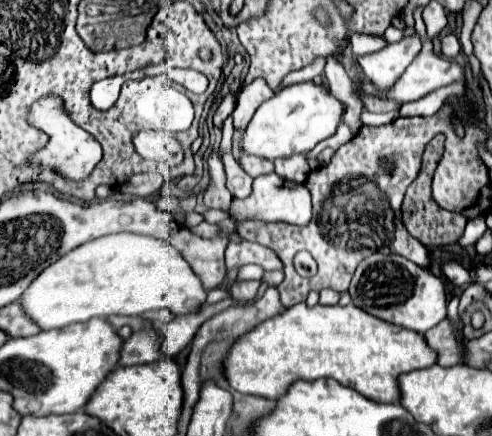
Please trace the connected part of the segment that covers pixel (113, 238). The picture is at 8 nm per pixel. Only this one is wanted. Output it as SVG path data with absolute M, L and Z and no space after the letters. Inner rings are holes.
M108 234L78 246L50 264L22 294L26 314L42 328L64 328L90 318L112 314L140 316L148 310L170 310L174 316L198 312L206 302L206 290L188 262L168 242L142 234Z

